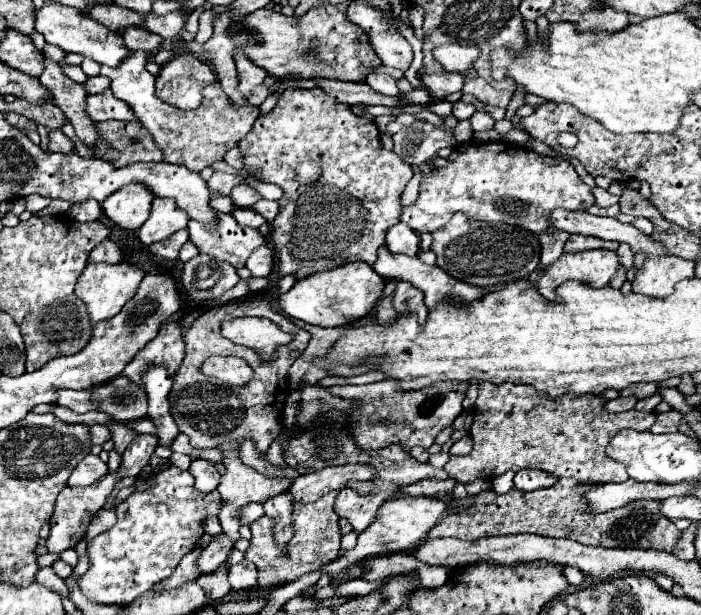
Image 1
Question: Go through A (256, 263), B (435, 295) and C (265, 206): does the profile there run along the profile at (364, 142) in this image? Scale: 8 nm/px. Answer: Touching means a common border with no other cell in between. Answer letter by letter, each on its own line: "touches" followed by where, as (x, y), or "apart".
A: touches (274, 256)
B: touches (376, 254)
C: touches (277, 212)

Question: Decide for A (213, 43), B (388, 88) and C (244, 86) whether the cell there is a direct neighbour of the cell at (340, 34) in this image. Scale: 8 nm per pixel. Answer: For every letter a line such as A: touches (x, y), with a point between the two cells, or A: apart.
A: touches (233, 44)
B: touches (368, 74)
C: touches (252, 62)

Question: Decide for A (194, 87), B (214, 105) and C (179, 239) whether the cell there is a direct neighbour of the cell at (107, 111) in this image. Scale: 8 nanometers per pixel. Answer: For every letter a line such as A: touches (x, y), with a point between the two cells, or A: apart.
A: apart
B: touches (123, 102)
C: apart

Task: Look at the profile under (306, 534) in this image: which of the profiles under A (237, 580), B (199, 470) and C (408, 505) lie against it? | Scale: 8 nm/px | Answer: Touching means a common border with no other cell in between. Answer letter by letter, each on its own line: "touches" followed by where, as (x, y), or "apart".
A: touches (255, 566)
B: apart
C: touches (328, 563)

